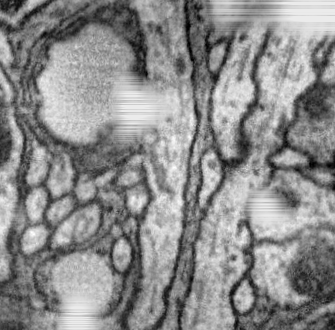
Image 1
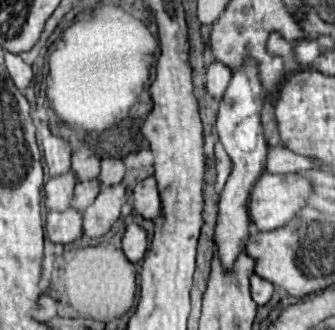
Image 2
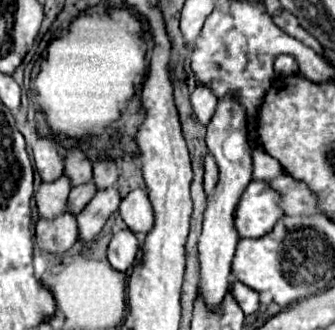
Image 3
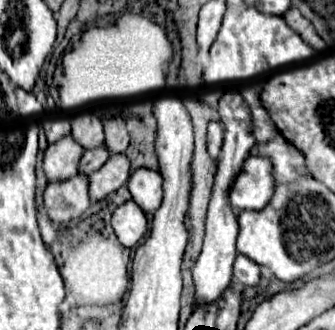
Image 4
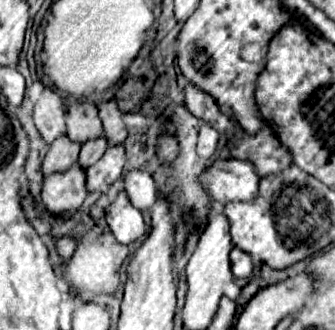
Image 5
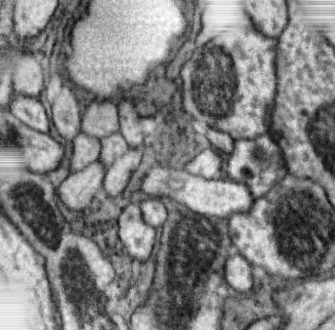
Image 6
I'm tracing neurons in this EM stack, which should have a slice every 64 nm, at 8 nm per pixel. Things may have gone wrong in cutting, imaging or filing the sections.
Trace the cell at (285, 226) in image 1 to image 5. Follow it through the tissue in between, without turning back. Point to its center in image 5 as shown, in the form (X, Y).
(226, 181)

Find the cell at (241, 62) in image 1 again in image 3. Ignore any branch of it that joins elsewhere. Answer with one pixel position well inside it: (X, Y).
(227, 139)

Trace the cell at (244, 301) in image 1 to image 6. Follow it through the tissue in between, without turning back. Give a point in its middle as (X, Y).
(237, 270)

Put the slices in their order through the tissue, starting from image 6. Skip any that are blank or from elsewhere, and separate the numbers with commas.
6, 5, 4, 3, 2, 1

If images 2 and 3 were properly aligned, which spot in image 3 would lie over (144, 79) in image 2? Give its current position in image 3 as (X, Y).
(131, 90)

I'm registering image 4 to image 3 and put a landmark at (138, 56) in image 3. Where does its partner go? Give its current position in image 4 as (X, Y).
(157, 67)

